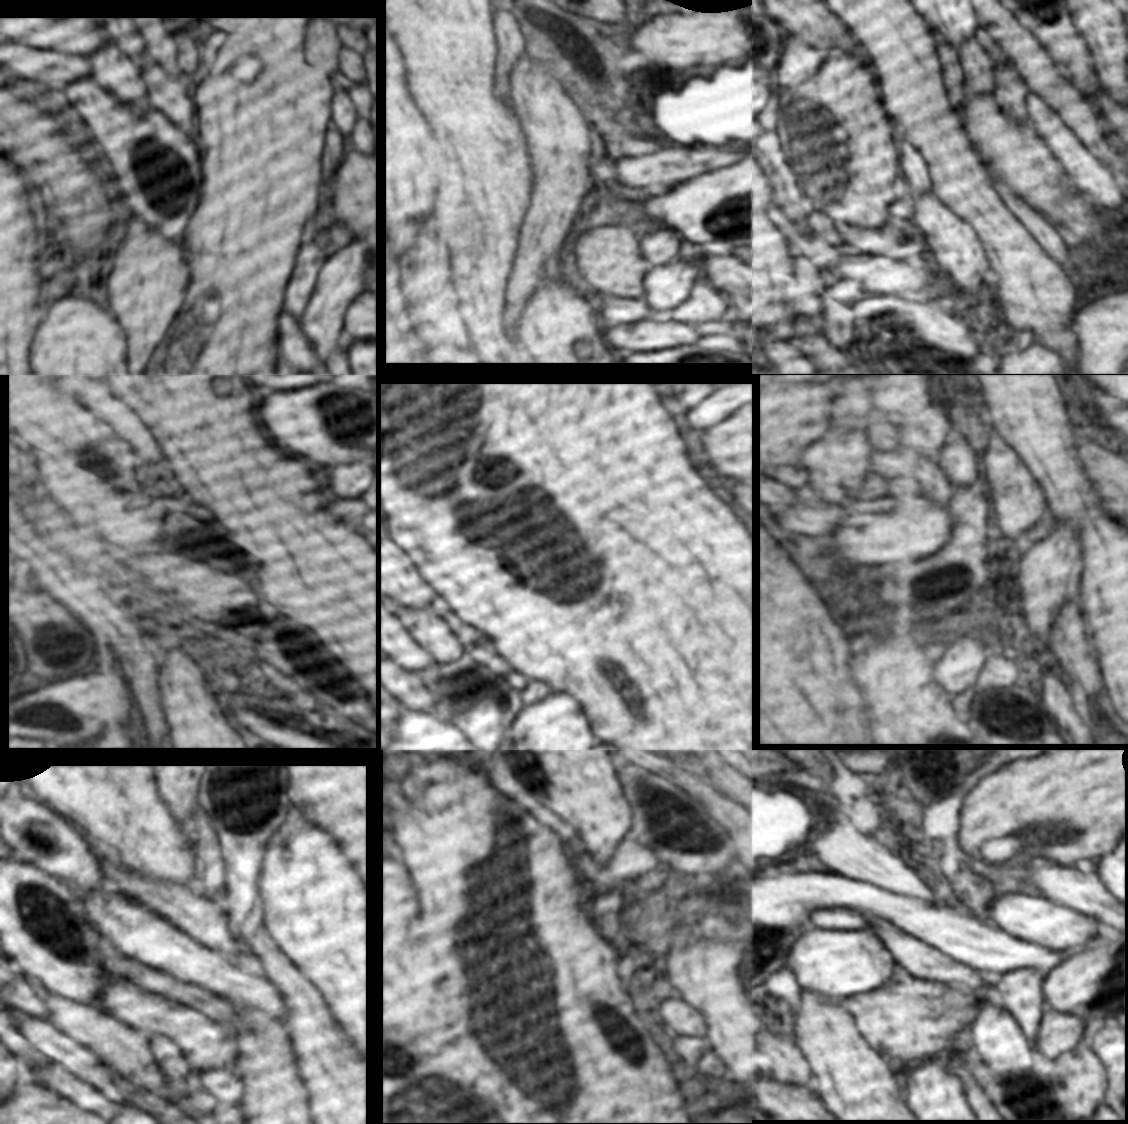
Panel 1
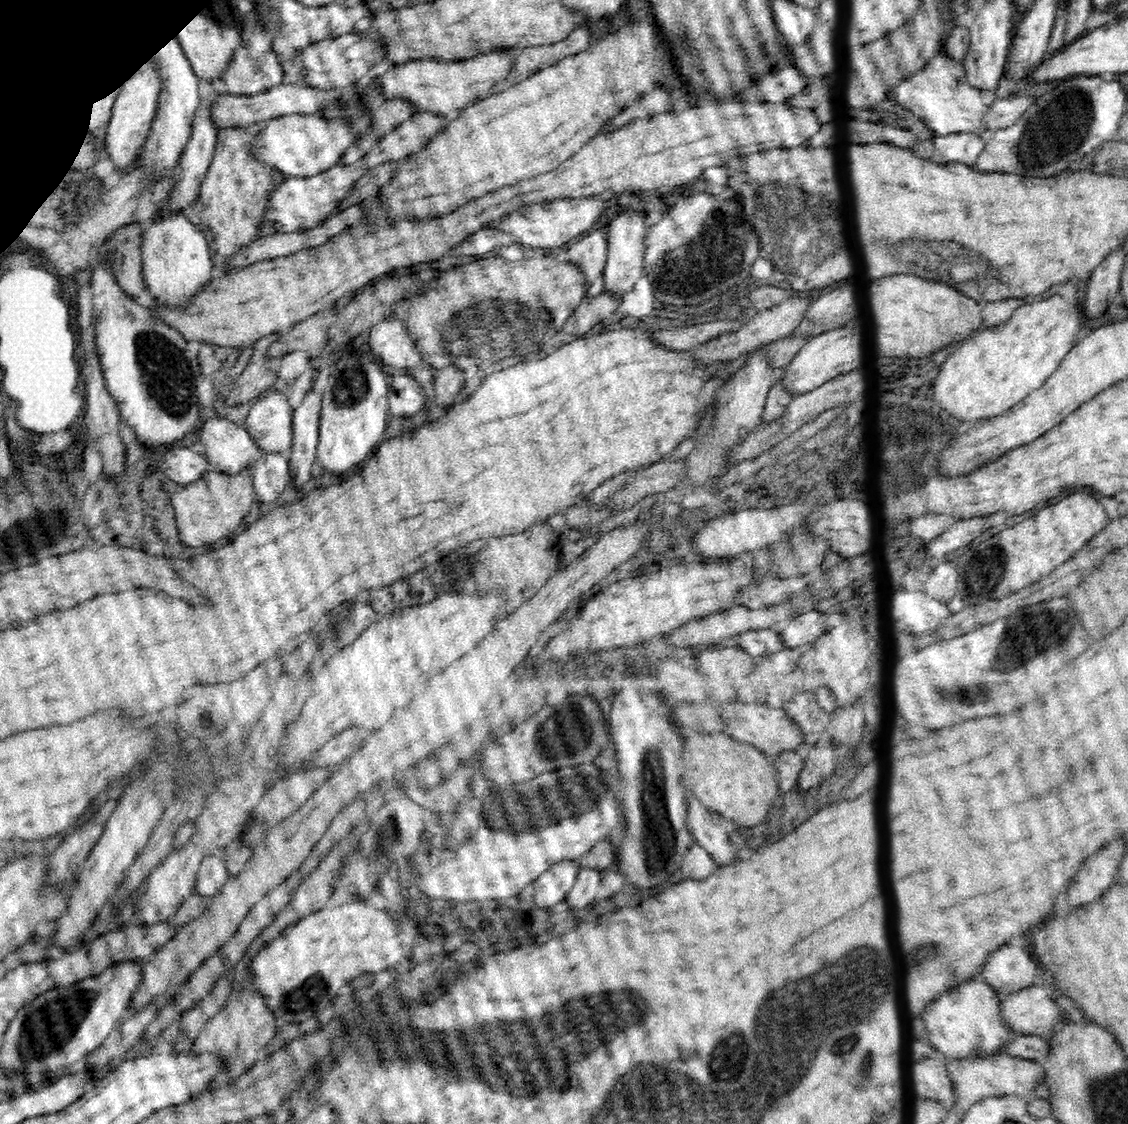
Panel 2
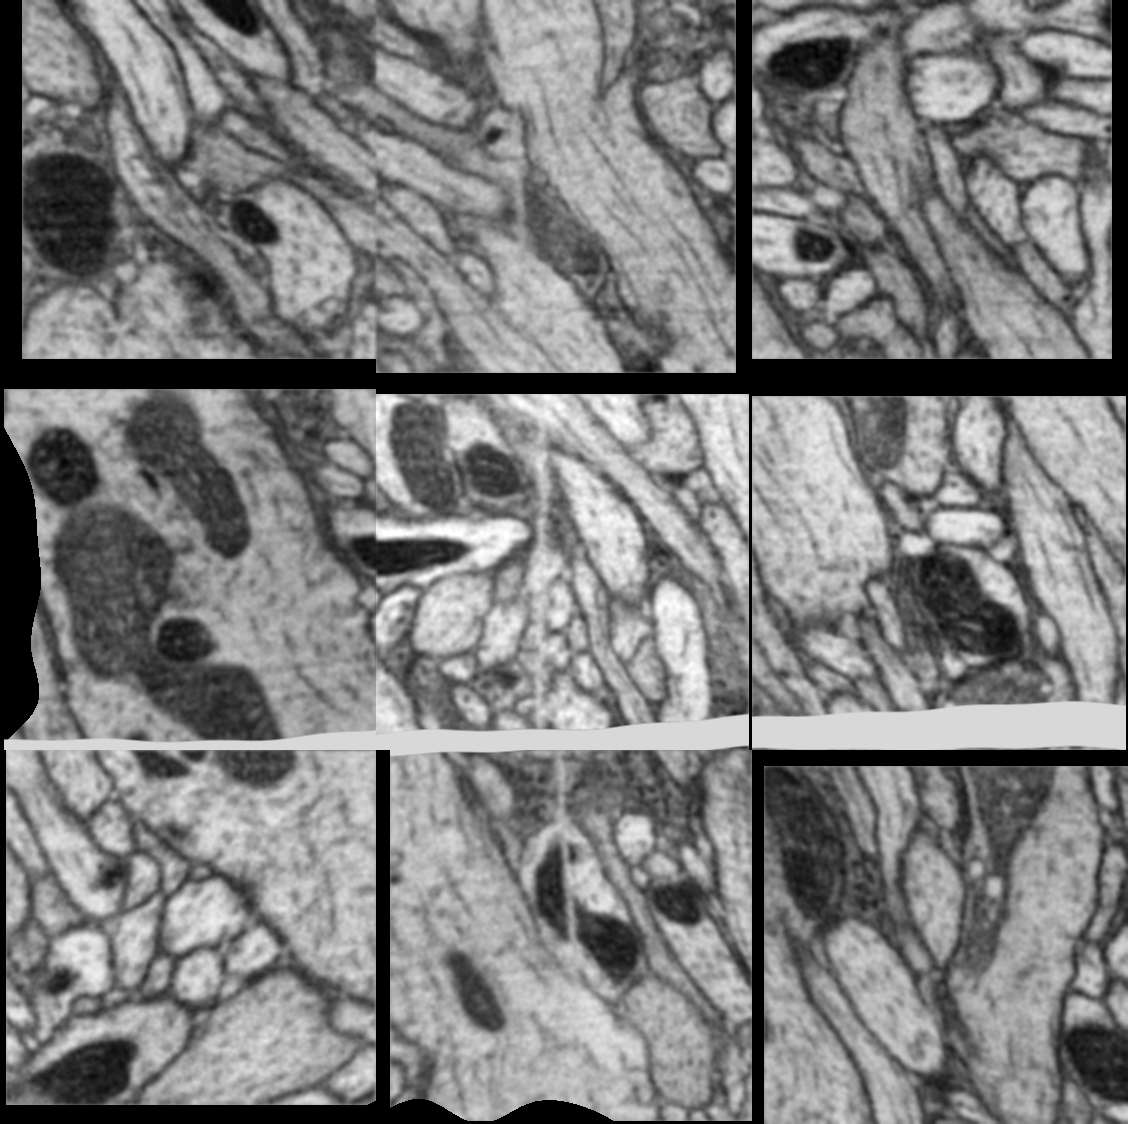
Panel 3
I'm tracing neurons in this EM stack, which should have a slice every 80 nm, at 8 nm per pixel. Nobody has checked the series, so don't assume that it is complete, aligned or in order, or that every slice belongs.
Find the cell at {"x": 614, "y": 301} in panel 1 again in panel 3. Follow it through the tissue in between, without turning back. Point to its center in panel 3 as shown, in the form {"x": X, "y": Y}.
{"x": 717, "y": 175}

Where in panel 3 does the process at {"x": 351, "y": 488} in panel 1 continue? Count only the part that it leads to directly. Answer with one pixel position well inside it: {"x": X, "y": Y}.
{"x": 800, "y": 295}

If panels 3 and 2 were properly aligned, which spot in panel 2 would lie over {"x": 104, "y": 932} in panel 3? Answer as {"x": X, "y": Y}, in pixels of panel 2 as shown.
{"x": 968, "y": 1103}

